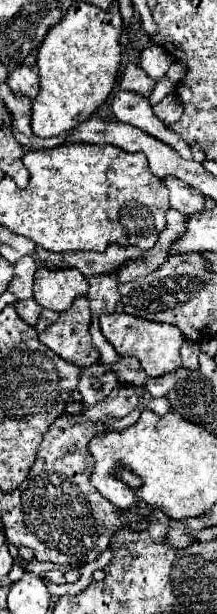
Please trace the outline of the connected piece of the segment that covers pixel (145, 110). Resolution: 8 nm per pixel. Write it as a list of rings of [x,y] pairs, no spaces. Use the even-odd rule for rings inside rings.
[[[121,90],[113,98],[113,112],[119,122],[129,122],[131,126],[141,128],[143,132],[151,134],[153,138],[157,138],[163,144],[177,150],[177,154],[181,158],[191,158],[191,150],[185,144],[185,140],[153,114],[153,108],[147,98],[139,96],[135,92]]]

